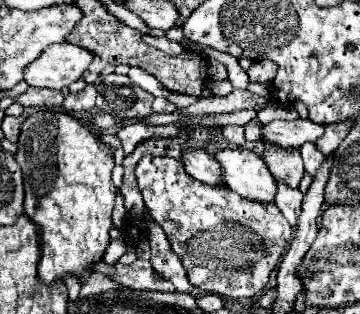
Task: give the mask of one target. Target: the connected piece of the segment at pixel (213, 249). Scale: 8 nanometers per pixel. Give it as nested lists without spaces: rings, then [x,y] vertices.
[[[144,156],[136,166],[138,188],[156,220],[182,260],[188,280],[208,294],[250,298],[262,292],[292,242],[292,228],[276,206],[240,198],[228,188],[214,188],[194,180],[174,158]]]

